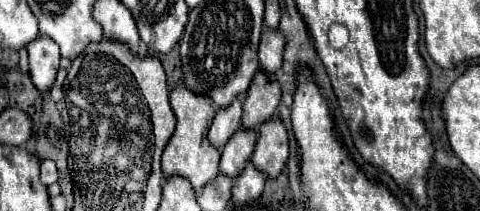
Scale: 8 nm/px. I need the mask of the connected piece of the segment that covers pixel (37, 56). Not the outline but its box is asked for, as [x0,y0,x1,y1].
[27,36,61,92]

